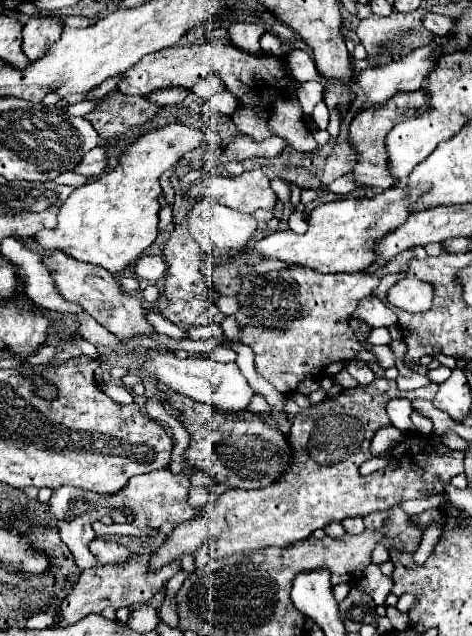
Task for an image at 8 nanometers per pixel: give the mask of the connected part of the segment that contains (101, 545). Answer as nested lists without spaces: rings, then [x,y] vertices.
[[[93,538],[89,542],[89,550],[101,564],[119,564],[119,562],[125,562],[129,558],[129,550],[113,540]]]

